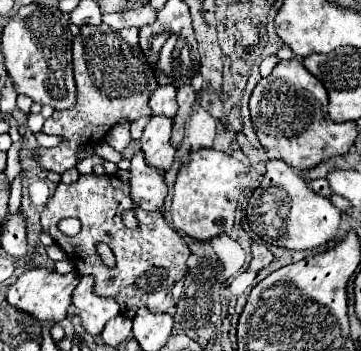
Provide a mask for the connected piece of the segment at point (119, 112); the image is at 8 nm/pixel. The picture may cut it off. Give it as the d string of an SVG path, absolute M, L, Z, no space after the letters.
M105 23L83 25L73 39L73 71L77 83L77 105L55 111L43 125L47 135L63 135L65 141L53 149L37 149L39 163L59 175L77 165L77 149L95 143L107 135L123 117L139 119L151 115L149 97L157 87L155 73L147 63L135 27L113 31Z

